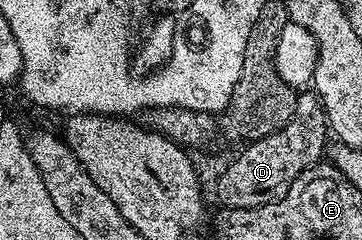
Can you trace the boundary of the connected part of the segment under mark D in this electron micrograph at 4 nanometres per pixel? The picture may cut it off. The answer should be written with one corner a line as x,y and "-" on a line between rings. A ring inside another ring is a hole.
305,89
300,92
297,96
297,104
293,107
293,116
287,121
287,125
283,125
275,133
266,135
264,139
259,139
250,142
248,146
244,148
241,152
241,156
222,173
217,179
217,195
221,198
219,201
221,207
258,207
264,203
274,203
277,199
282,199
287,193
287,189
295,181
295,177
299,177
301,171
305,171
307,168
312,167
314,163
318,162
322,158
321,150
325,147
325,135
327,136
327,120
325,118
325,109
321,106
321,98
315,94
312,90

